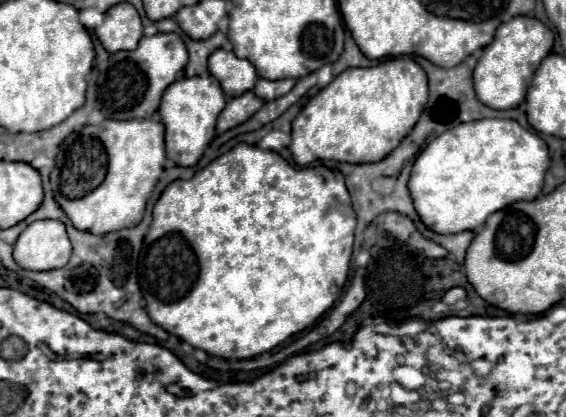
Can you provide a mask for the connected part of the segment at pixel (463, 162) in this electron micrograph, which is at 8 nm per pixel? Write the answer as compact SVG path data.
M480 119L470 123L460 123L442 135L434 137L422 153L416 157L408 181L410 197L414 201L414 209L420 215L422 223L434 233L448 235L460 231L476 231L484 225L486 217L516 203L516 201L532 201L538 197L544 185L544 173L550 165L548 147L538 137L524 129L514 119Z

